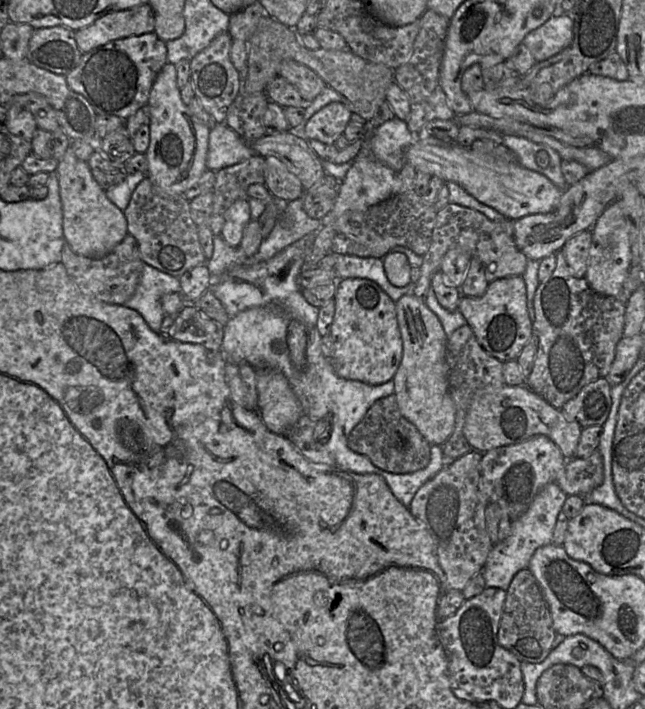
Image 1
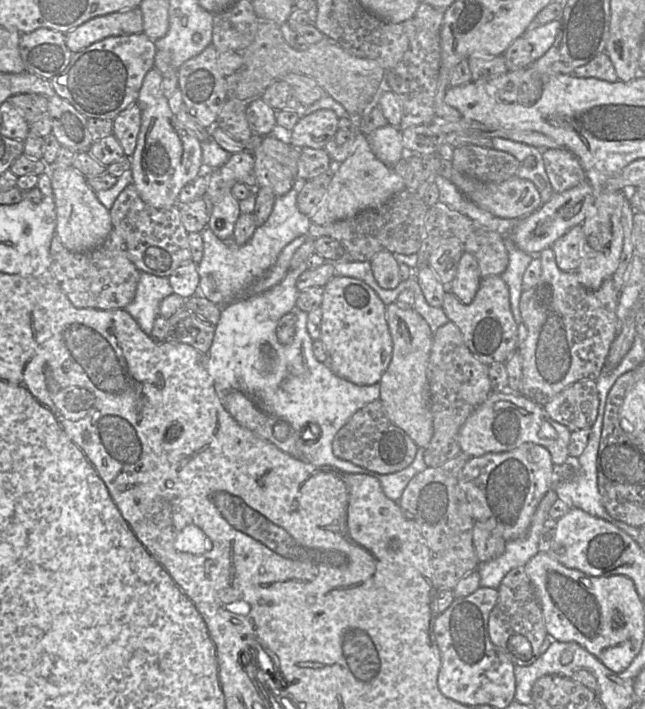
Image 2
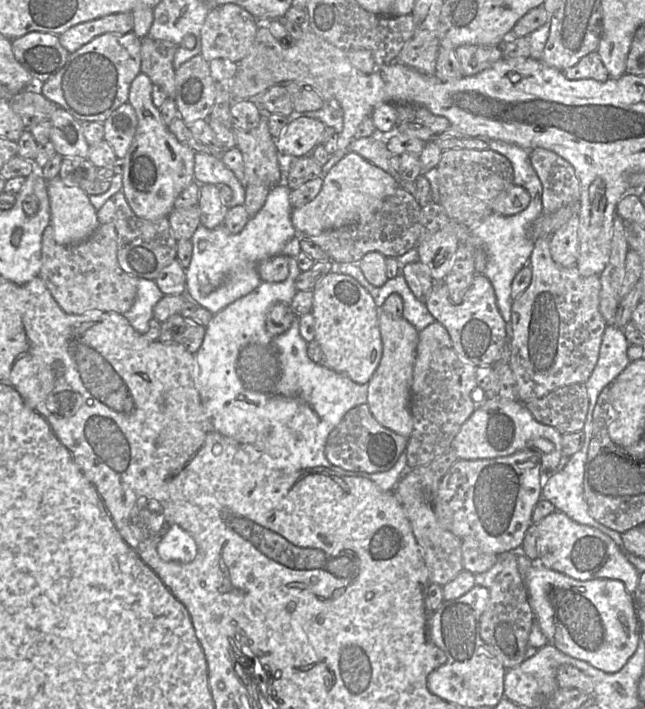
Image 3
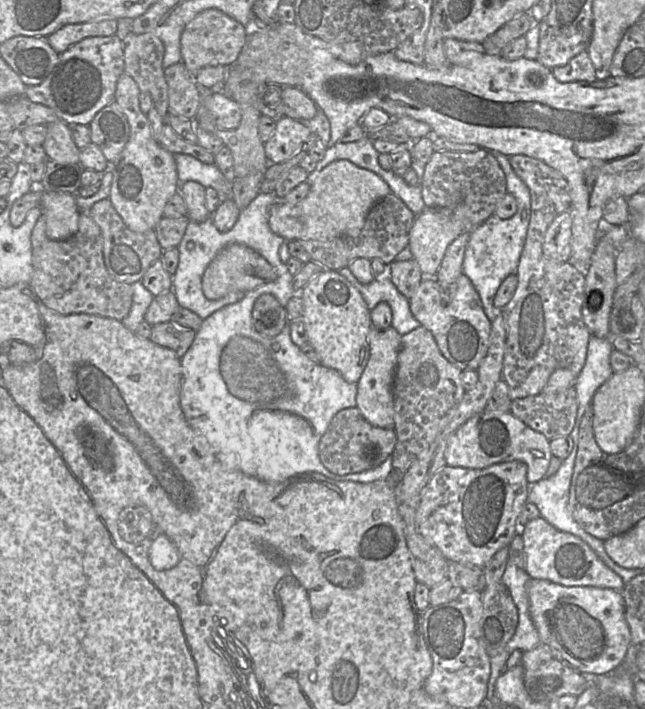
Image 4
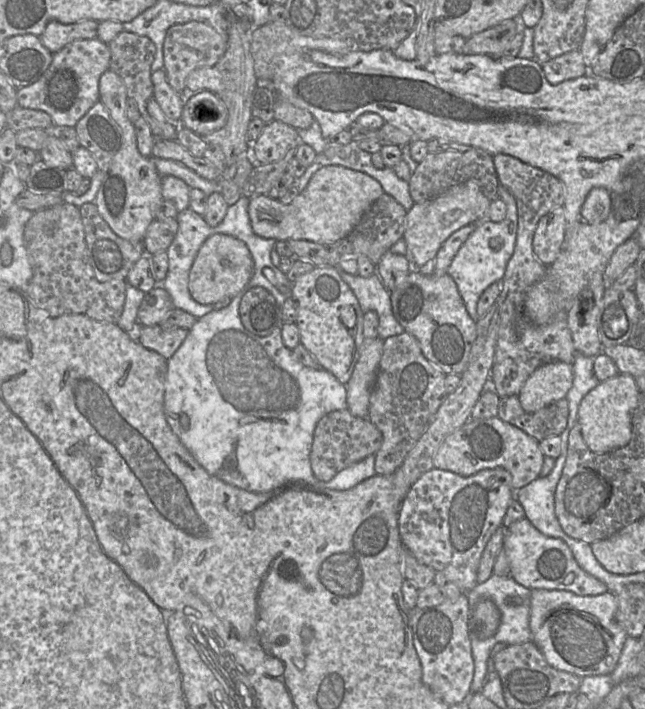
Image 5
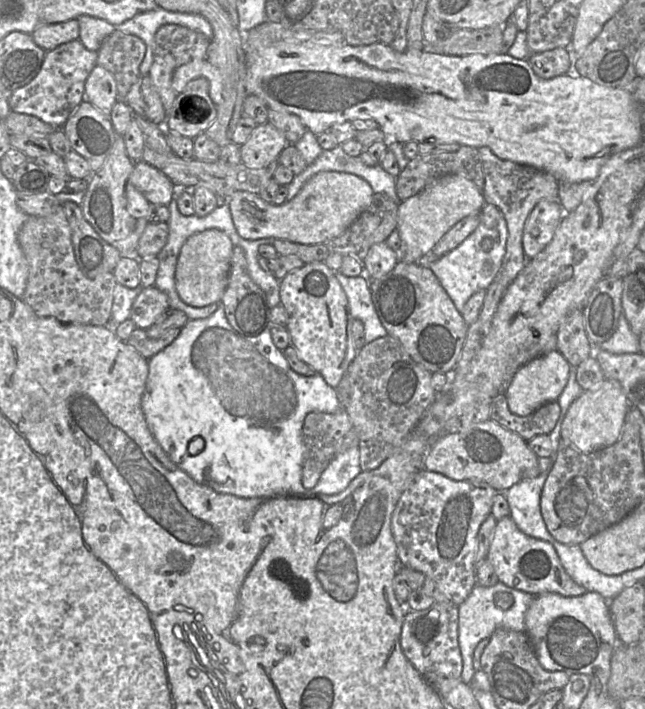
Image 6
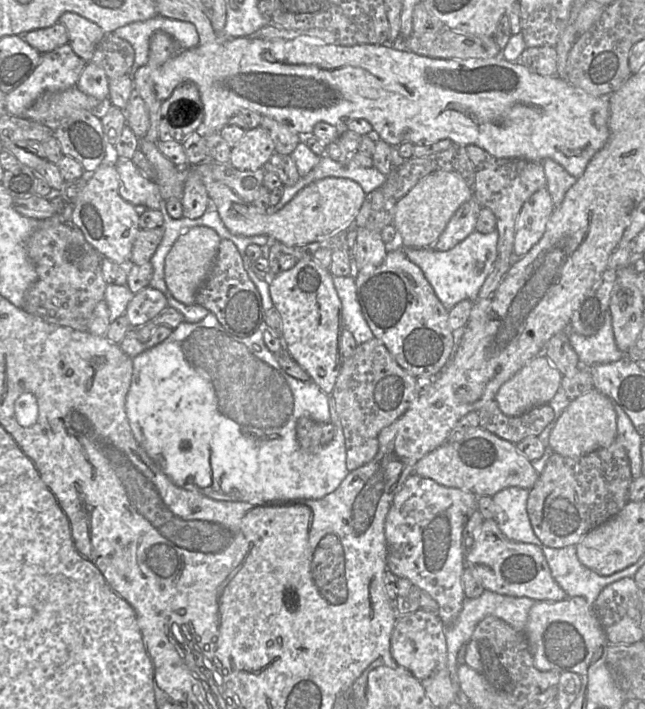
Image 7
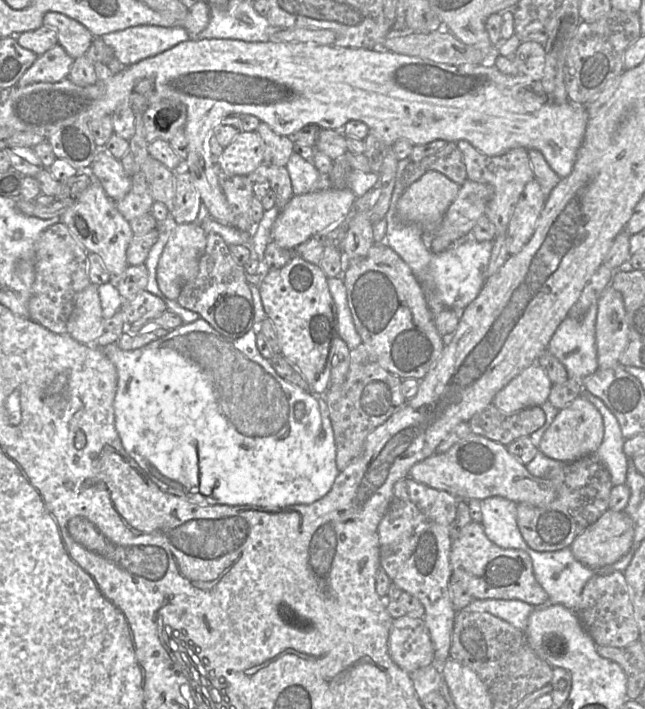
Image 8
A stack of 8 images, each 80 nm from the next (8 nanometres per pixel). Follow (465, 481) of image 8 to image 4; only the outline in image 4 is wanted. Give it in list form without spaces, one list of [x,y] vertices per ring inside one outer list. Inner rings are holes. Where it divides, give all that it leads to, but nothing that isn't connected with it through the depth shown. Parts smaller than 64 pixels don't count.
[[[482,411],[471,417],[448,437],[444,451],[446,466],[451,467],[483,469],[496,463],[521,461],[527,465],[530,485],[545,477],[552,457],[550,440],[509,411]]]

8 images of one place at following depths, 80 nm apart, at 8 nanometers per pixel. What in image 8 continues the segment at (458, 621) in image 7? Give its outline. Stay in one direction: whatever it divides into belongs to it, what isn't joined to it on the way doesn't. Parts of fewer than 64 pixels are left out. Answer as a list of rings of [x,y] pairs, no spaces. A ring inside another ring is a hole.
[[[474,599],[462,610],[489,613],[526,633],[528,619],[535,608],[531,604],[515,599]]]

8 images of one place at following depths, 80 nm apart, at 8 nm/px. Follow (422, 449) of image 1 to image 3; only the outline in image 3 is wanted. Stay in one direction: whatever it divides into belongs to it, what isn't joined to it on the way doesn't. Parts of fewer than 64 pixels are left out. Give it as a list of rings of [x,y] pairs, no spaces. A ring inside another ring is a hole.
[[[365,403],[349,410],[331,431],[325,445],[329,463],[346,471],[377,473],[390,470],[405,454],[408,439],[382,426]]]

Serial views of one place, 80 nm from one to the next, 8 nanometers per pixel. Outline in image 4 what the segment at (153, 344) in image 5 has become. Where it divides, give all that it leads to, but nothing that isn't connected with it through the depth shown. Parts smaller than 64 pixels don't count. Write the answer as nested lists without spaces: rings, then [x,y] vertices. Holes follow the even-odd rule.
[[[168,321],[152,326],[149,340],[173,350],[181,358],[191,347],[195,336],[195,330]]]

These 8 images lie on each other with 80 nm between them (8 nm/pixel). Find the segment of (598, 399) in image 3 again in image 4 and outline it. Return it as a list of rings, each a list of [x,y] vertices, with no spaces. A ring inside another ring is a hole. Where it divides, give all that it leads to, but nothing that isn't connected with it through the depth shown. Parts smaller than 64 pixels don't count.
[[[609,335],[606,338],[591,337],[589,341],[585,364],[573,385],[579,405],[576,423],[571,432],[571,450],[577,447],[579,424],[590,407],[595,392],[614,374],[610,363],[613,350]]]

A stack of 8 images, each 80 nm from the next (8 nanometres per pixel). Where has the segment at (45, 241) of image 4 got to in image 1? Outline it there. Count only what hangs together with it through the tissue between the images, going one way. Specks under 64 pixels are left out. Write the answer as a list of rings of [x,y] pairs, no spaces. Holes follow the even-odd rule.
[[[145,178],[133,191],[123,212],[128,235],[104,257],[78,255],[66,243],[62,249],[60,263],[84,295],[107,304],[123,305],[137,288],[143,264],[179,278],[186,271],[207,263],[199,242],[199,227],[191,218],[190,201],[182,194],[168,195]]]

